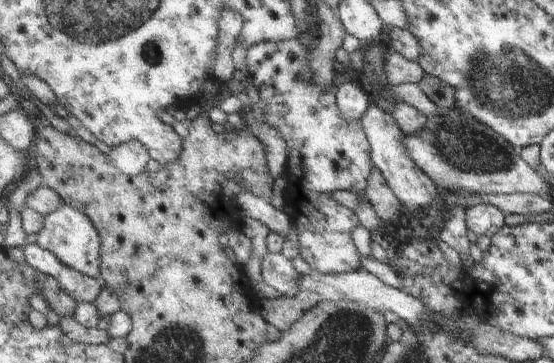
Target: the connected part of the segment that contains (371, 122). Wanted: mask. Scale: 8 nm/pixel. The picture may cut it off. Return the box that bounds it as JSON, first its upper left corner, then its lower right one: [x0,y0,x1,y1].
[361,103,441,213]

